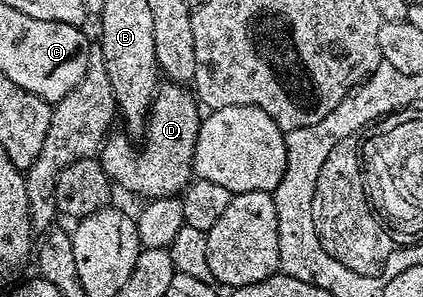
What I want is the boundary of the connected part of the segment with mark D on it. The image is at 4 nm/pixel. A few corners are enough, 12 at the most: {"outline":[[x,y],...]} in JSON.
{"outline":[[163,83],[143,146],[112,132],[98,160],[142,199],[182,194],[193,177],[201,106]]}

